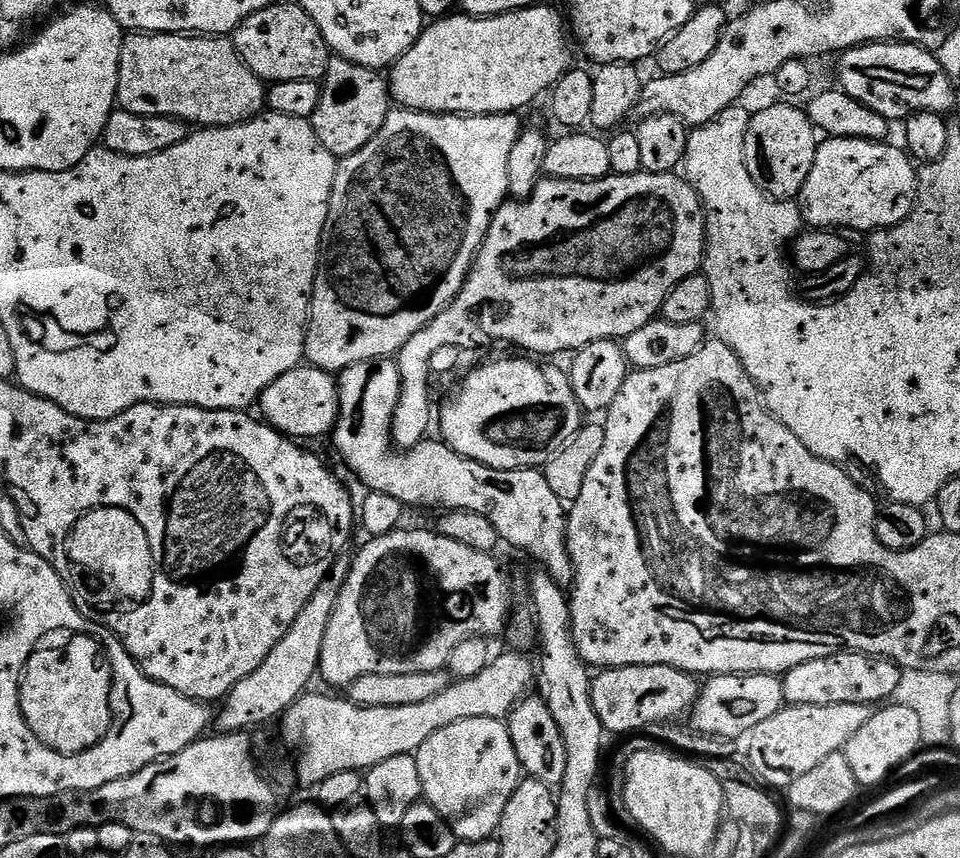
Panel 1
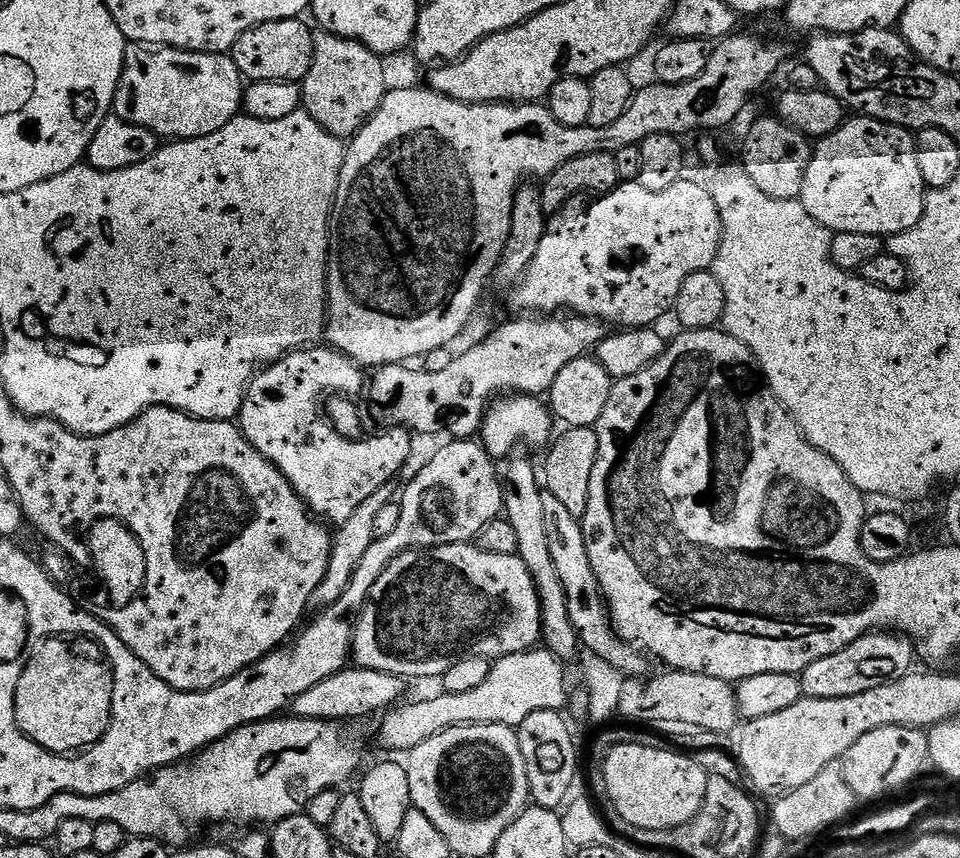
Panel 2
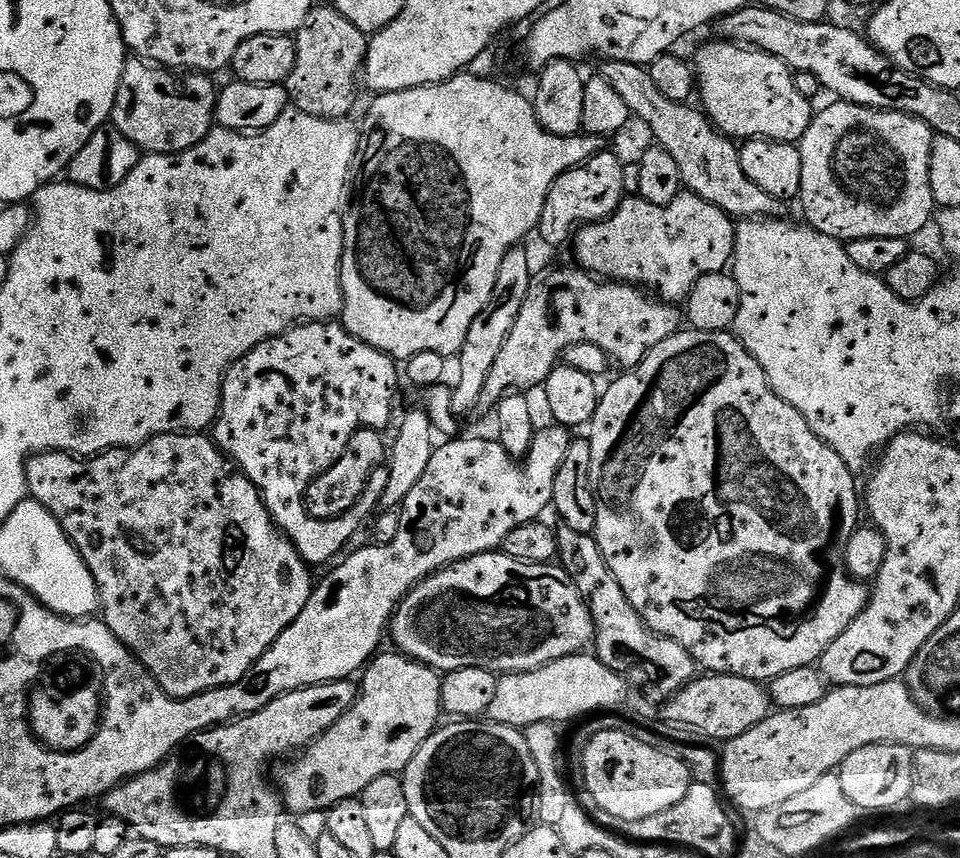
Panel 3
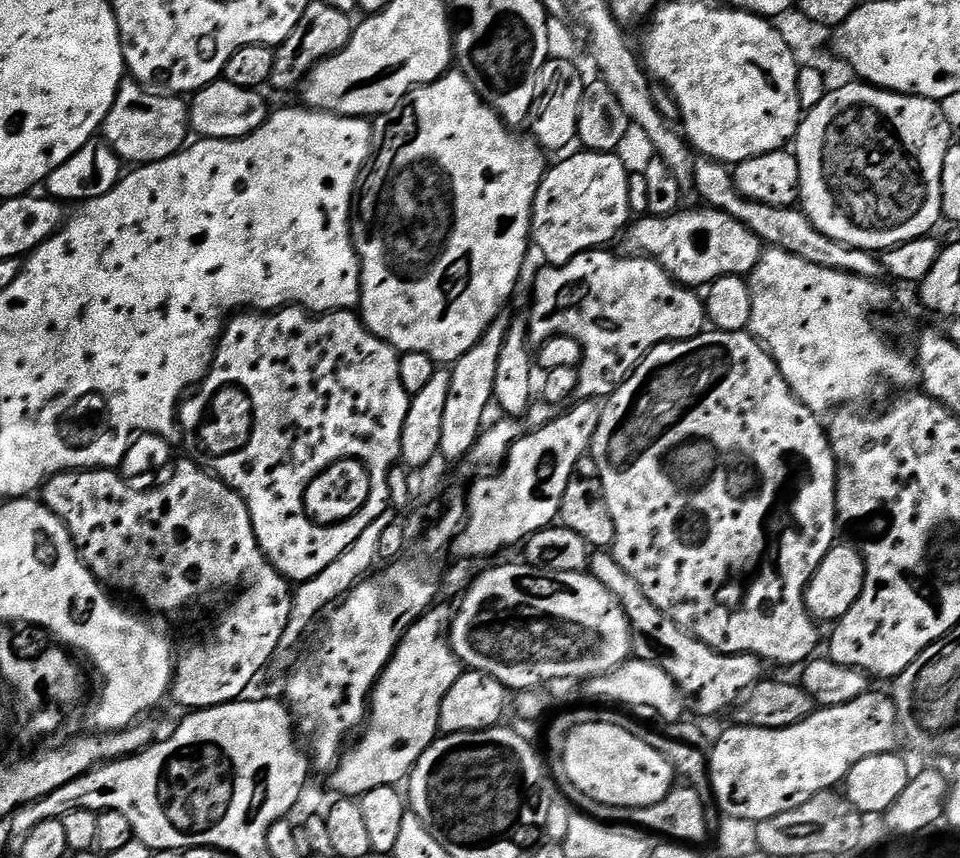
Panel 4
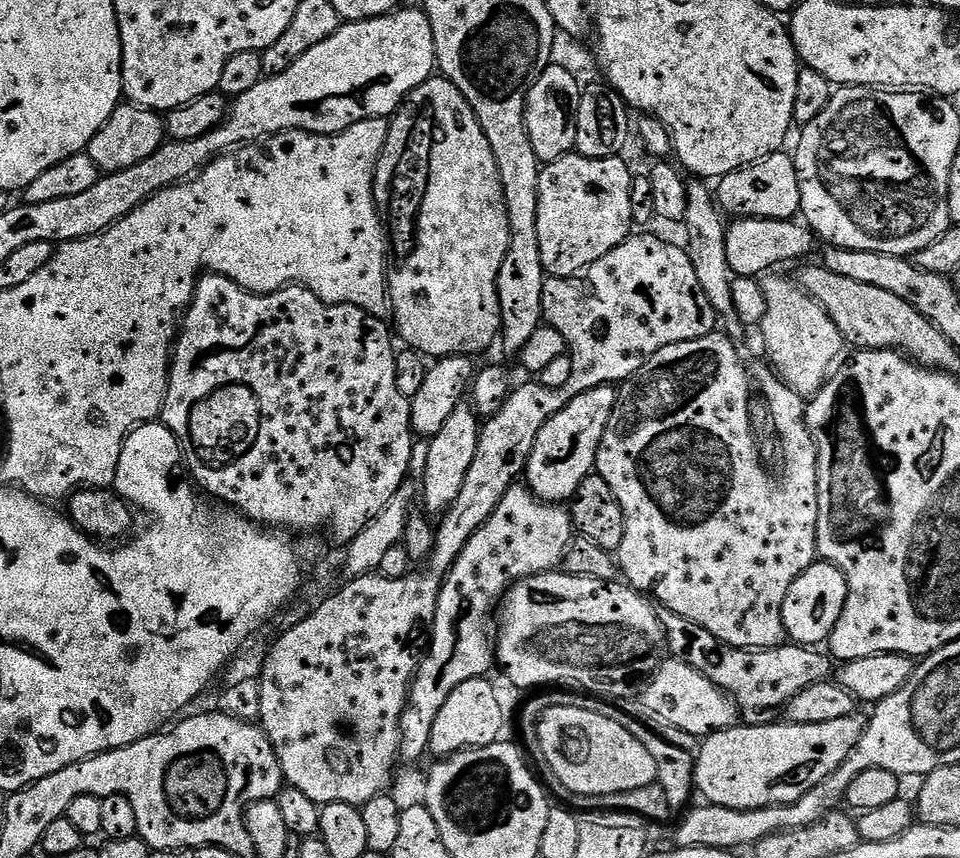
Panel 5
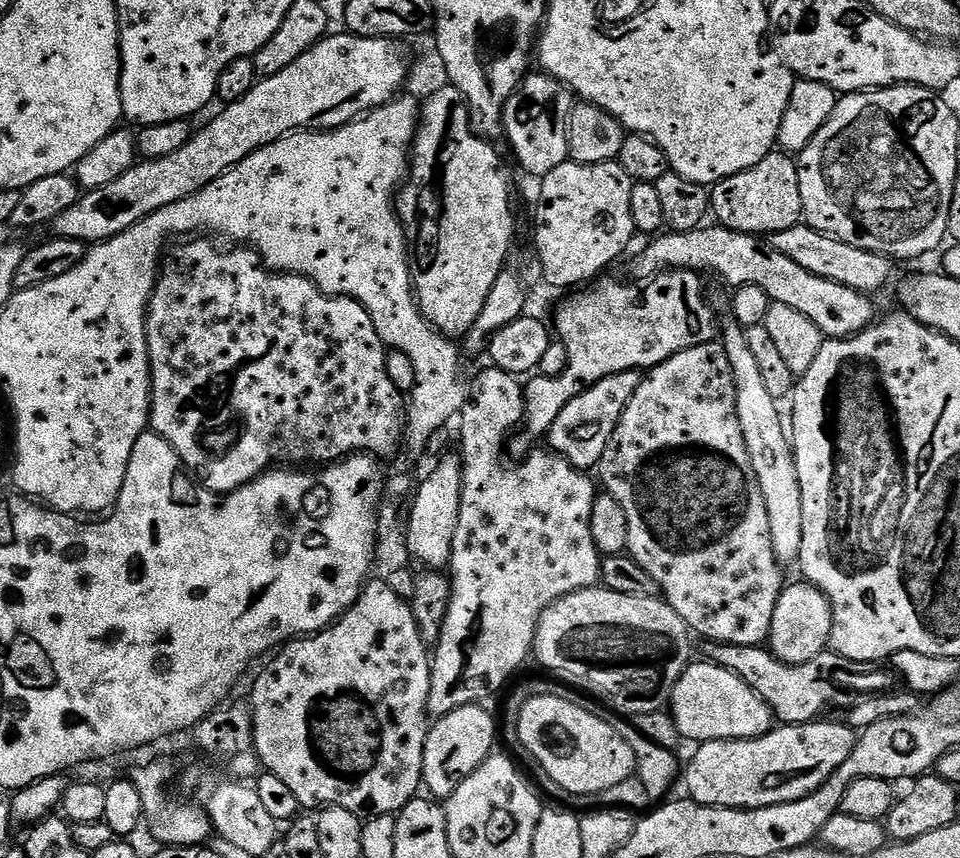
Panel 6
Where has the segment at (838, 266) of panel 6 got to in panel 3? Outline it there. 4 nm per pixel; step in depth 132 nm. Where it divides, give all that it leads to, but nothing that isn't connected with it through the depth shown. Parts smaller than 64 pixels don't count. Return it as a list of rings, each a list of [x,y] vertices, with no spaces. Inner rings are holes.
[[[684,190],[678,198],[674,198],[674,202],[670,202],[670,206],[654,206],[639,198],[626,198],[614,215],[596,224],[583,225],[575,233],[575,244],[575,263],[584,271],[592,273],[593,277],[617,284],[631,284],[676,306],[687,301],[698,278],[725,271],[731,265],[732,252],[736,249],[736,229],[733,217],[718,210],[718,206]]]

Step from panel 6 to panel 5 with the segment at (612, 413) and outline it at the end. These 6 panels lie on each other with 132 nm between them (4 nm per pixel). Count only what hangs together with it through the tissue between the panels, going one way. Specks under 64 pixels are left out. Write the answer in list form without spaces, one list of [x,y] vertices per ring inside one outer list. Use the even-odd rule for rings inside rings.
[[[612,386],[586,390],[586,394],[578,394],[578,398],[574,398],[566,410],[558,410],[558,414],[554,414],[554,418],[542,426],[526,469],[527,487],[537,498],[547,504],[564,504],[571,501],[584,479],[593,475],[596,455],[617,395],[617,389]]]

